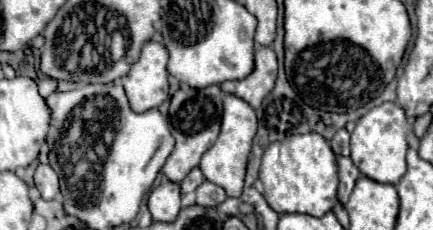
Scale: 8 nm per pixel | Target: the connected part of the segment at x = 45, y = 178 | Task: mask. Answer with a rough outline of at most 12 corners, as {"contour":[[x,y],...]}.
{"contour":[[40,164],[34,174],[44,200],[60,194],[58,174],[50,164]]}

